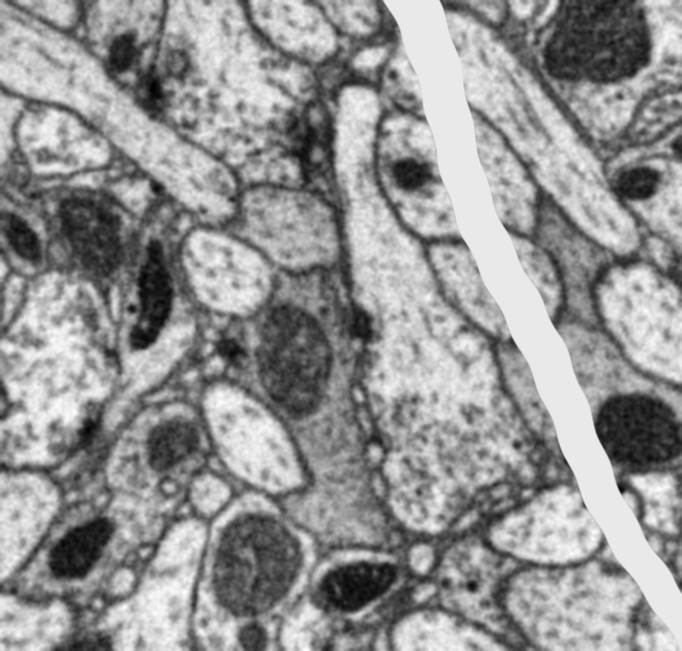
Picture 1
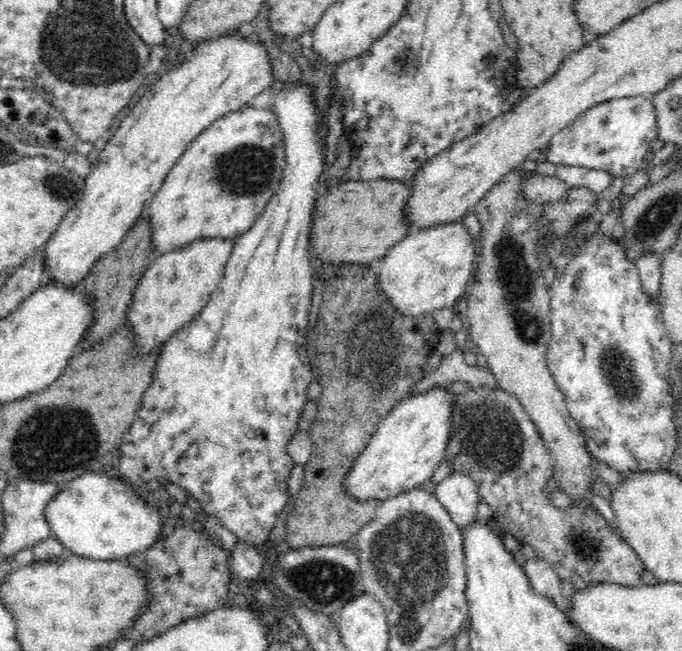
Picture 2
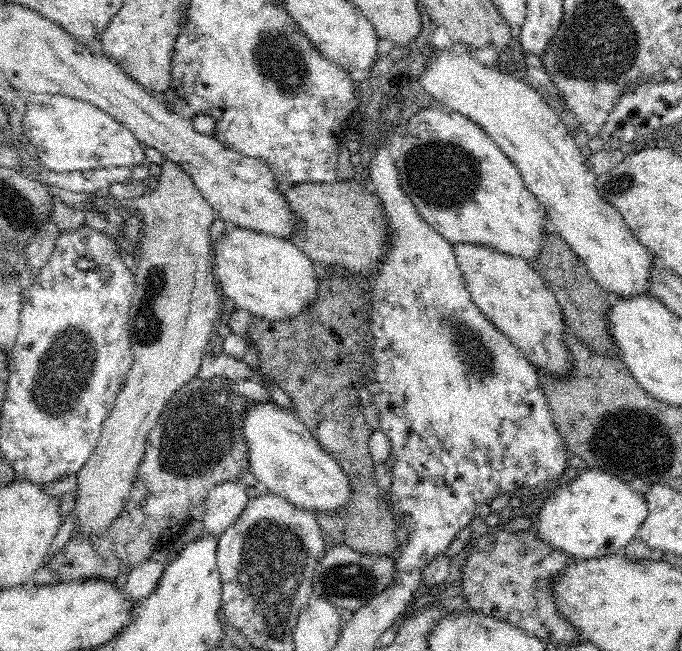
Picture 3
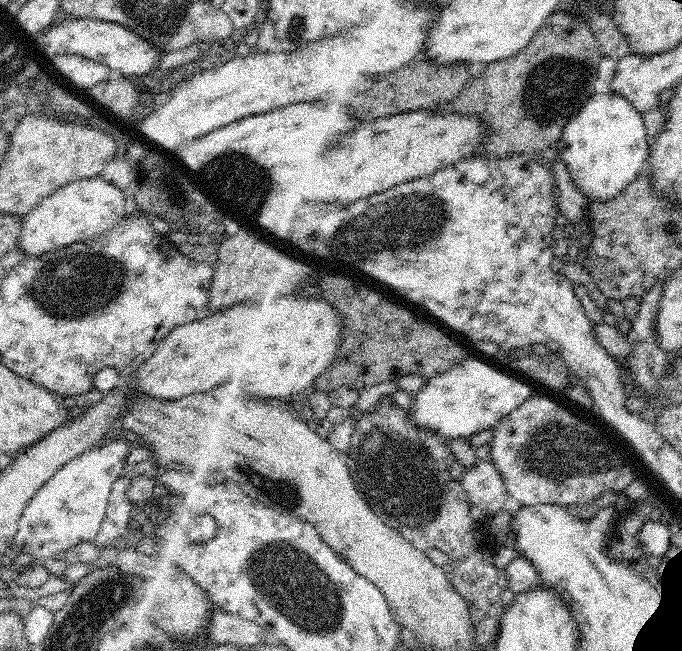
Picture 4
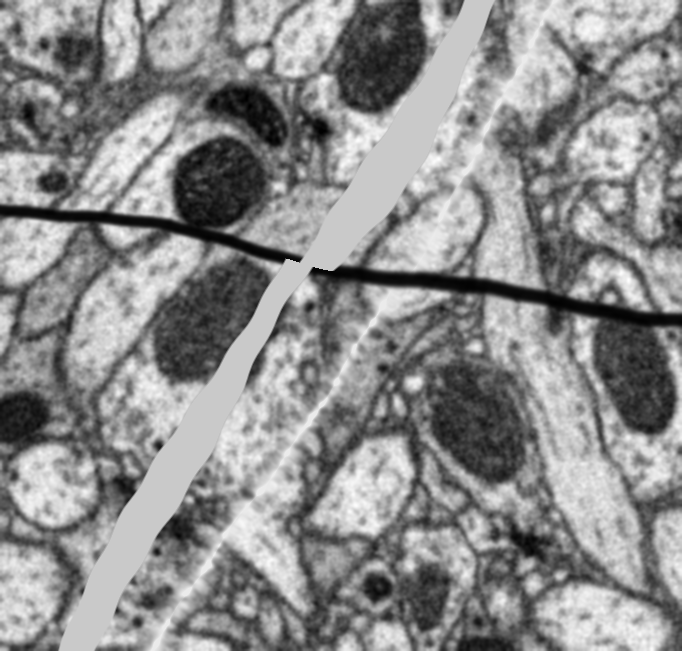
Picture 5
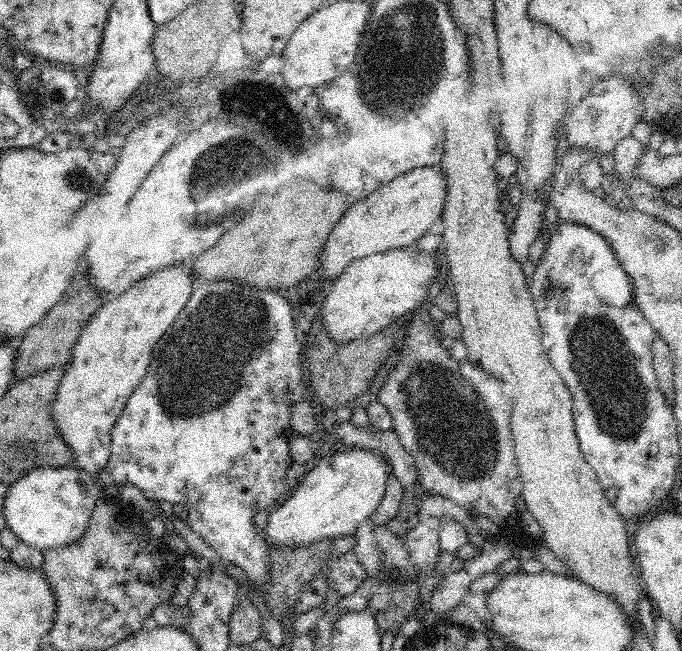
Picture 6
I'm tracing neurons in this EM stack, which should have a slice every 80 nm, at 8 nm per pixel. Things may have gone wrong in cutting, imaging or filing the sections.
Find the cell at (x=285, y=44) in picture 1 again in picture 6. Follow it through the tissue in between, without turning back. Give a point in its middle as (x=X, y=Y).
(x=325, y=44)

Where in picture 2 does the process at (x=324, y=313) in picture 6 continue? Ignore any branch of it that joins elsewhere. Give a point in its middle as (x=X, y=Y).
(x=428, y=270)

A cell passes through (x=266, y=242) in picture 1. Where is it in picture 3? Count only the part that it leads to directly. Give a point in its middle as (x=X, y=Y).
(x=342, y=224)

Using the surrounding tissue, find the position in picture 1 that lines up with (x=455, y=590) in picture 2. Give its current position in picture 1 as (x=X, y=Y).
(x=210, y=597)

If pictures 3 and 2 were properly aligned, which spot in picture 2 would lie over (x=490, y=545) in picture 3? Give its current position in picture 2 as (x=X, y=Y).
(x=191, y=545)

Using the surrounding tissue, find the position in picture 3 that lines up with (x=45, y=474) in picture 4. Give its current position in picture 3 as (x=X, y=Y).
(x=99, y=98)

